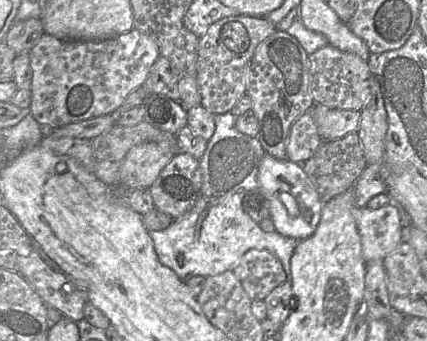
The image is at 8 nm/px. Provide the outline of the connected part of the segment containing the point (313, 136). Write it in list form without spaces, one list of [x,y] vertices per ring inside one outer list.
[[[309,111],[292,124],[287,141],[287,159],[302,164],[314,155],[322,139]]]

